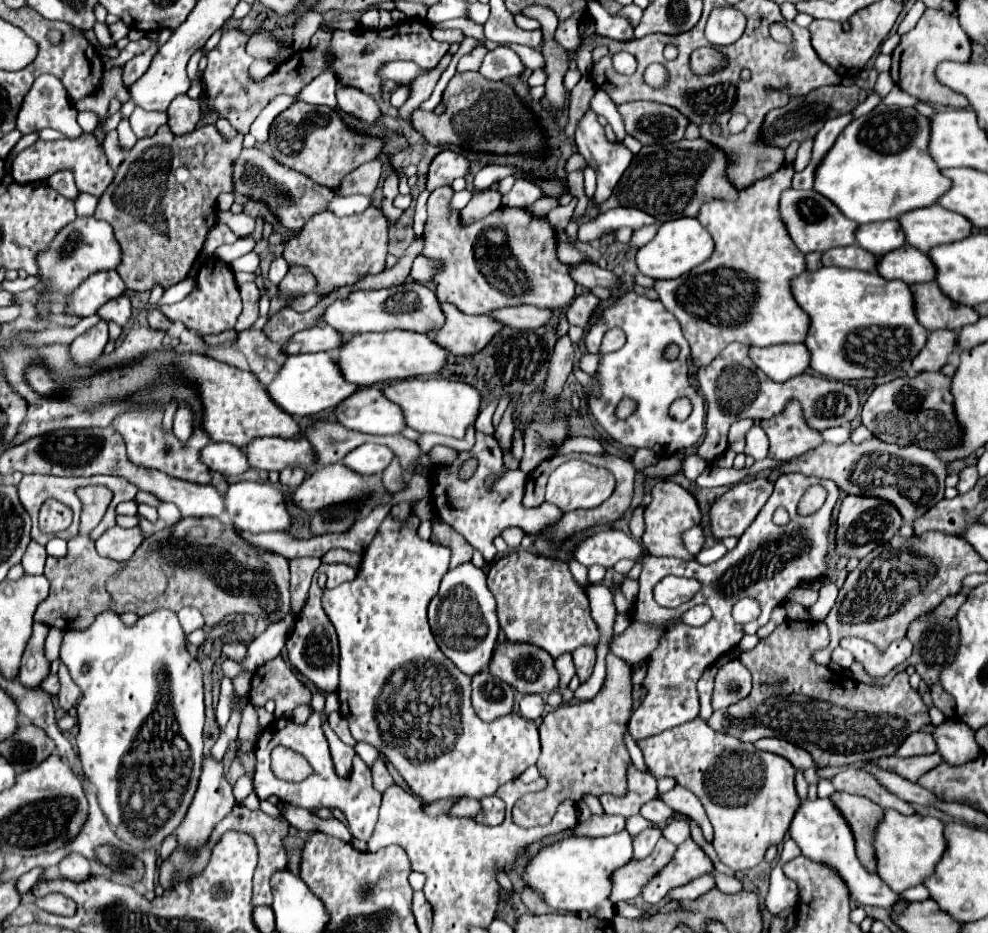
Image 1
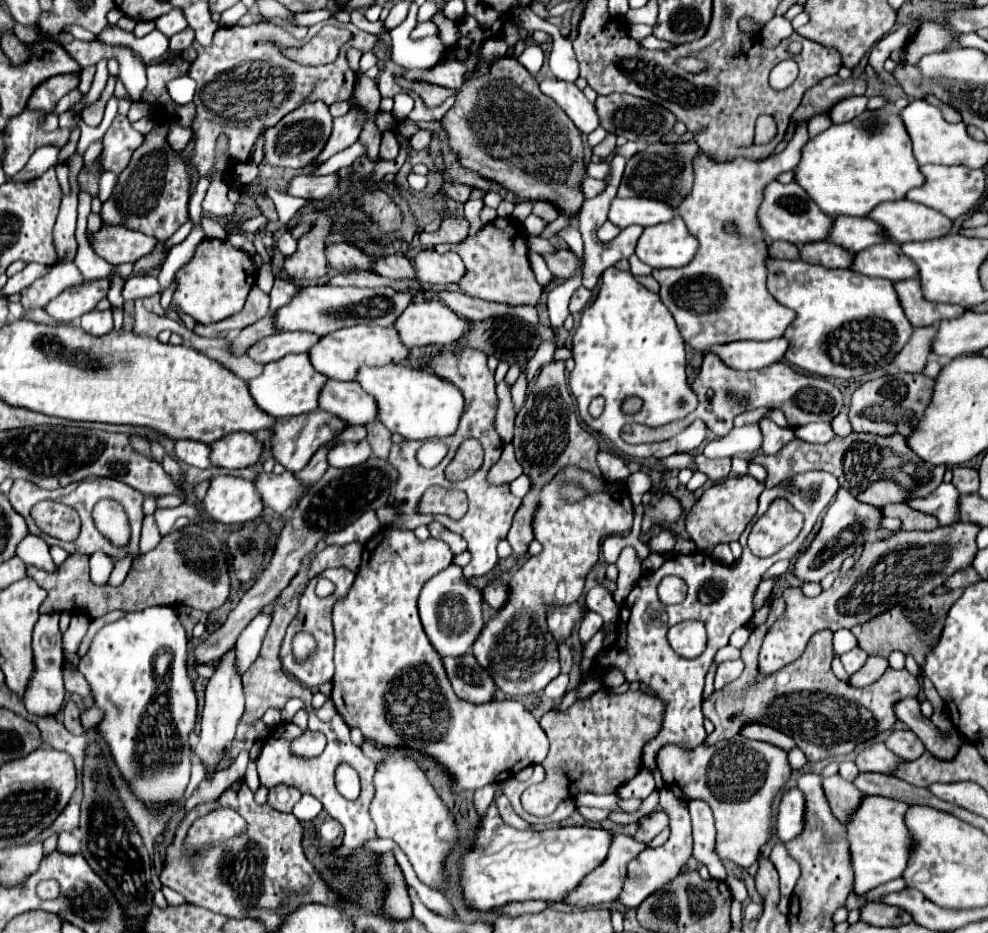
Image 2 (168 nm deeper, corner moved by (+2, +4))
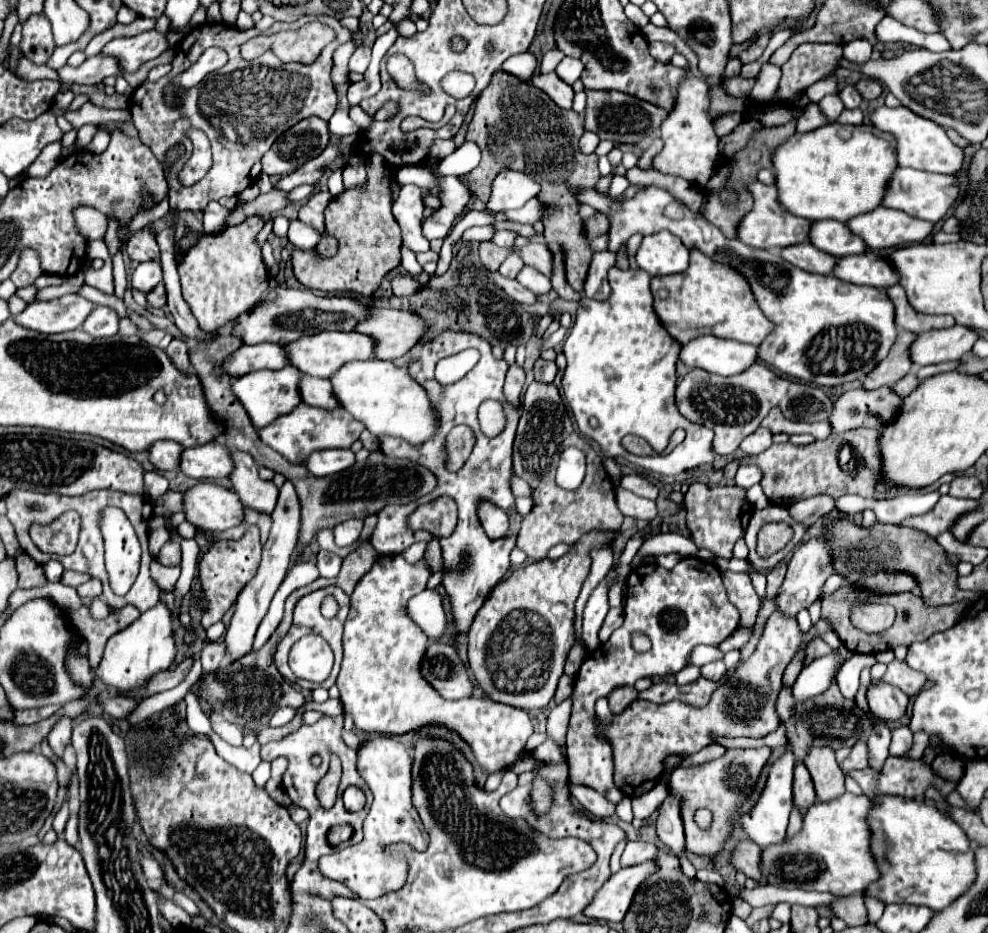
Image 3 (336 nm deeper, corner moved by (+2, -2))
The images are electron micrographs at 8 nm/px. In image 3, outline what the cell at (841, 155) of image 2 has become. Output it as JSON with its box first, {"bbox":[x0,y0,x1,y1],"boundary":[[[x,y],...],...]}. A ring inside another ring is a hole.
{"bbox":[774,124,898,222],"boundary":[[[826,124],[814,132],[794,134],[784,144],[780,144],[774,154],[778,200],[782,200],[782,204],[790,212],[808,218],[812,222],[826,218],[848,222],[854,216],[872,212],[874,208],[882,206],[890,178],[894,176],[896,168],[898,168],[898,160],[896,160],[894,136],[890,136],[890,132],[882,132],[874,128],[872,124],[860,124],[860,126]]]}

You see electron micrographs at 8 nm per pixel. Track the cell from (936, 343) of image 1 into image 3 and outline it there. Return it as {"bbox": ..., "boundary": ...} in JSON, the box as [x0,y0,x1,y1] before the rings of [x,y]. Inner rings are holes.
{"bbox":[864,330,916,390],"boundary":[[[900,330],[898,340],[896,340],[894,348],[890,350],[890,356],[886,356],[886,360],[882,360],[882,364],[878,364],[878,368],[874,368],[874,372],[870,372],[870,376],[866,376],[866,380],[864,380],[866,390],[874,390],[880,386],[894,386],[900,378],[904,378],[912,370],[910,346],[912,346],[914,338],[916,338],[914,332]]]}

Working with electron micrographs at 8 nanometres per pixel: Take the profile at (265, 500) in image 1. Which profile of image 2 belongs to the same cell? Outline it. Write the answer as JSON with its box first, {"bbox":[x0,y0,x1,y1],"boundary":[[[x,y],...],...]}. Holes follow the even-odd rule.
{"bbox":[202,476,262,524],"boundary":[[[236,476],[212,478],[202,506],[208,518],[220,524],[246,524],[262,512],[254,482]]]}

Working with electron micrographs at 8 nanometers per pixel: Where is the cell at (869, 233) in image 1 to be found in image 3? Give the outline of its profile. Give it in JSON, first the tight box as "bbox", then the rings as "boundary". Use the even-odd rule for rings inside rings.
{"bbox":[810,220,866,258],"boundary":[[[818,220],[812,222],[810,244],[818,250],[828,252],[836,258],[844,258],[850,254],[864,254],[866,244],[860,236],[850,232],[846,224],[838,224],[838,220]]]}

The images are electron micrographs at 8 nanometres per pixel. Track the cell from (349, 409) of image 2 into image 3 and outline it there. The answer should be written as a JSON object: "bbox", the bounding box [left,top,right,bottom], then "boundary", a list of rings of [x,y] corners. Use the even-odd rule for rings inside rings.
{"bbox":[302,376,342,410],"boundary":[[[304,376],[302,378],[302,400],[308,406],[316,406],[324,410],[336,410],[342,406],[332,392],[330,380],[324,380],[324,378]]]}

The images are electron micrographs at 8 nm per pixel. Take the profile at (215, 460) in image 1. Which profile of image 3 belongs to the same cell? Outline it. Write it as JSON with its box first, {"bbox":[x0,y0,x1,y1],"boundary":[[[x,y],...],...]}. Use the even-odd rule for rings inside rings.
{"bbox":[148,442,184,470],"boundary":[[[158,442],[148,450],[156,470],[178,470],[184,446],[178,442]]]}

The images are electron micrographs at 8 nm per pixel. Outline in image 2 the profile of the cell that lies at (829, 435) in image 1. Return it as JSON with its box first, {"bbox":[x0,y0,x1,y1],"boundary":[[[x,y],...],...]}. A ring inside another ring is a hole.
{"bbox":[794,424,834,442],"boundary":[[[810,424],[810,426],[800,426],[798,430],[794,430],[796,438],[806,440],[806,442],[826,442],[834,438],[834,432],[830,428],[830,424]]]}

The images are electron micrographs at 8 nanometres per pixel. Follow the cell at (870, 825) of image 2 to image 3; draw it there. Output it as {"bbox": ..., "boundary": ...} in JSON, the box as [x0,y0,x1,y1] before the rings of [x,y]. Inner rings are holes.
{"bbox":[762,792,882,896],"boundary":[[[848,792],[830,804],[816,802],[810,806],[802,818],[802,830],[792,840],[762,850],[762,872],[766,872],[768,882],[782,888],[830,892],[836,896],[864,892],[882,876],[870,852],[872,832],[866,818],[872,808],[874,804],[868,796]]]}

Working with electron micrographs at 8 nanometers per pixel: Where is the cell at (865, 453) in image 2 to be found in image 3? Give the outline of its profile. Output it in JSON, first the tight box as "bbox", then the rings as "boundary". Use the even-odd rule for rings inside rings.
{"bbox":[736,428,944,508],"boundary":[[[858,428],[854,432],[844,434],[832,434],[828,440],[818,440],[808,446],[794,446],[790,442],[786,444],[772,444],[766,452],[756,456],[744,456],[736,458],[740,466],[752,464],[762,470],[762,488],[764,494],[772,504],[788,508],[790,504],[796,504],[800,500],[812,498],[816,494],[830,494],[830,496],[846,496],[856,494],[862,498],[874,498],[874,500],[892,500],[896,496],[916,496],[916,494],[928,494],[940,488],[944,482],[934,482],[926,488],[904,488],[904,486],[886,486],[880,490],[882,484],[882,454],[880,454],[880,432],[874,428]]]}

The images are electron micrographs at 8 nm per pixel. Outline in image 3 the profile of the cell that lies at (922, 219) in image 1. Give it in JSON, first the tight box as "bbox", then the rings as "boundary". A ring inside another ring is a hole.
{"bbox":[848,206,934,250],"boundary":[[[884,206],[874,208],[874,212],[866,212],[866,216],[856,216],[850,220],[848,228],[862,236],[868,248],[880,250],[924,242],[932,234],[934,224],[928,220],[912,218],[902,210]]]}

